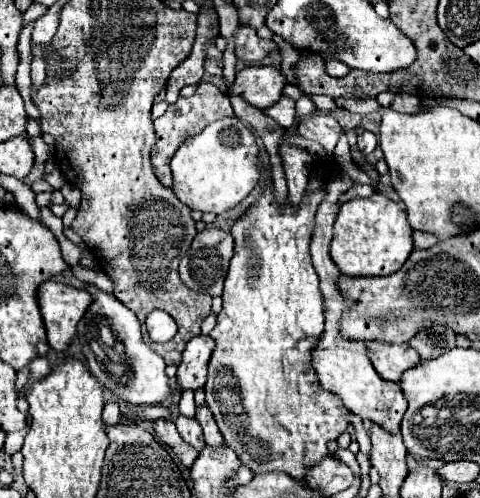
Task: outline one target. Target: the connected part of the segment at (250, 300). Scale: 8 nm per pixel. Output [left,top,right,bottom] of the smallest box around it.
[204,169,348,482]

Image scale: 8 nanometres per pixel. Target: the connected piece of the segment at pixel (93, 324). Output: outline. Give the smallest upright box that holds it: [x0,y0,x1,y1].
[78,284,170,404]

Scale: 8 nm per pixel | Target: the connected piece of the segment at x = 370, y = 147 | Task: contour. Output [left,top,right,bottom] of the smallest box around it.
[358,132,378,156]

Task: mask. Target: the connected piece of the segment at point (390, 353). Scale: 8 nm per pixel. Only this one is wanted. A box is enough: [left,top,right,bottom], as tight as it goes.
[366,342,420,382]

